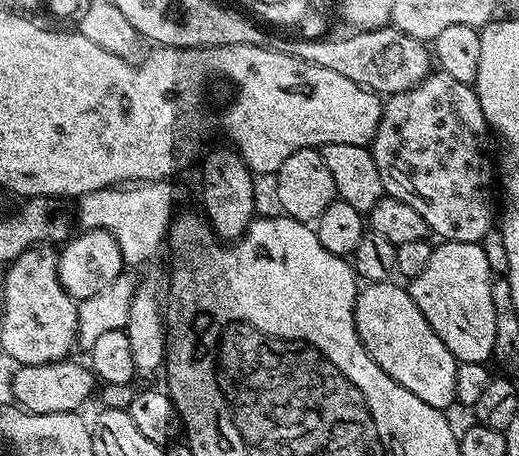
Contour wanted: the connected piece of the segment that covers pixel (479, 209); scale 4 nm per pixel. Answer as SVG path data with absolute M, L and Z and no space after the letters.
M431 72L416 88L396 92L383 101L380 124L372 143L382 189L408 208L416 208L439 239L447 242L481 243L482 237L496 226L496 170L486 155L492 138L478 92L468 82L455 80L441 72Z

